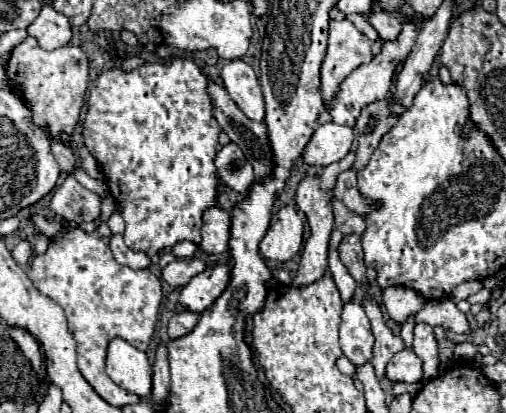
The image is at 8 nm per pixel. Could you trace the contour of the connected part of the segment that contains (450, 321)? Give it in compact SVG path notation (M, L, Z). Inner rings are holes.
M436 299L428 301L426 307L416 315L418 323L428 325L442 325L444 329L450 329L454 333L468 333L468 321L466 315L456 307L452 299Z

